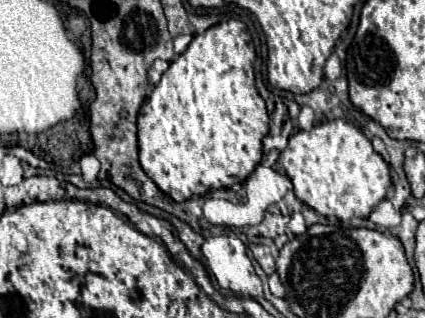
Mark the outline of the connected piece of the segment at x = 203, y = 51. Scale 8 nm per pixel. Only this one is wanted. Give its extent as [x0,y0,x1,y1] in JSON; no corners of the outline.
[139,19,269,201]

